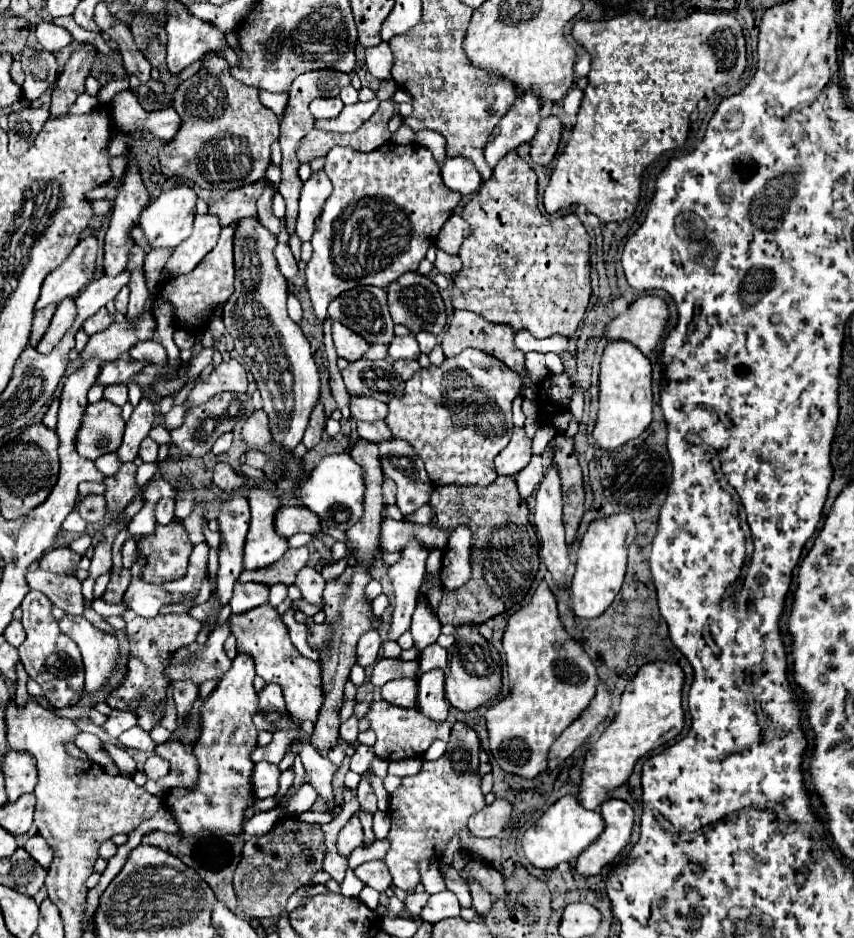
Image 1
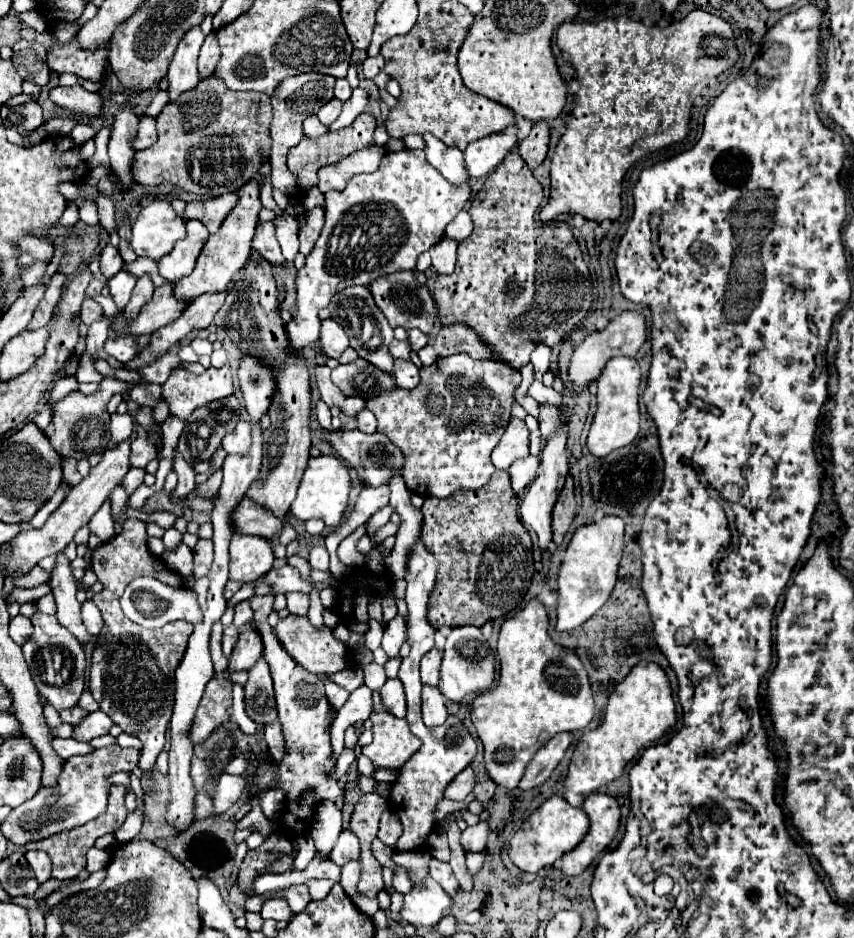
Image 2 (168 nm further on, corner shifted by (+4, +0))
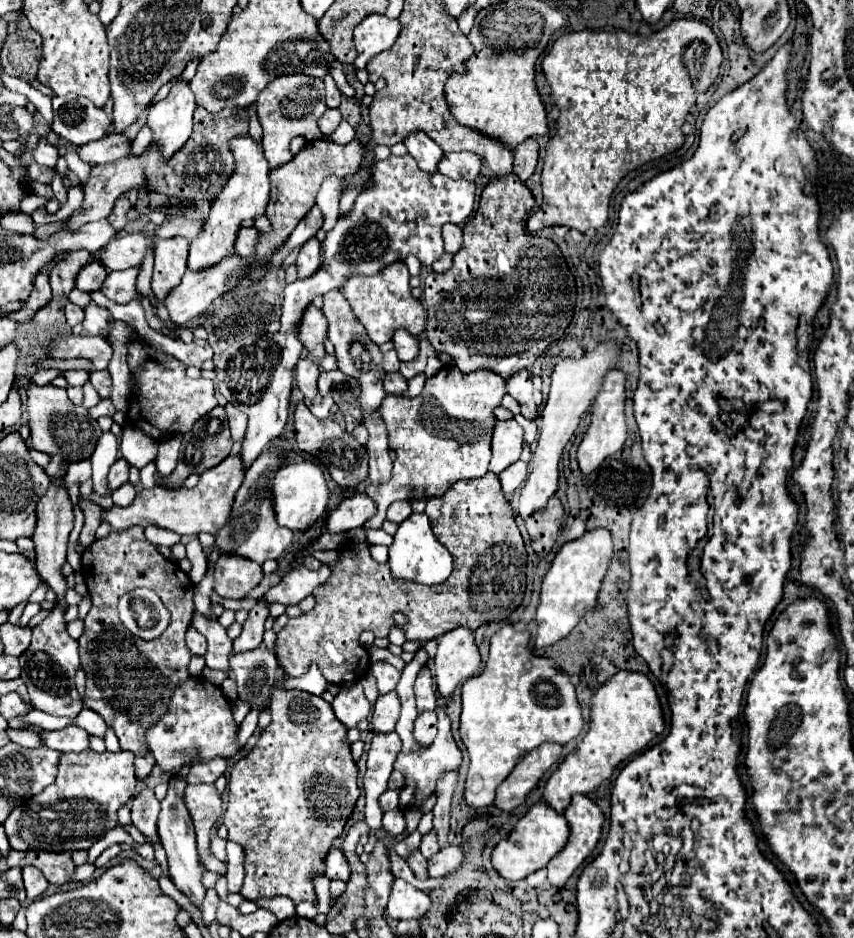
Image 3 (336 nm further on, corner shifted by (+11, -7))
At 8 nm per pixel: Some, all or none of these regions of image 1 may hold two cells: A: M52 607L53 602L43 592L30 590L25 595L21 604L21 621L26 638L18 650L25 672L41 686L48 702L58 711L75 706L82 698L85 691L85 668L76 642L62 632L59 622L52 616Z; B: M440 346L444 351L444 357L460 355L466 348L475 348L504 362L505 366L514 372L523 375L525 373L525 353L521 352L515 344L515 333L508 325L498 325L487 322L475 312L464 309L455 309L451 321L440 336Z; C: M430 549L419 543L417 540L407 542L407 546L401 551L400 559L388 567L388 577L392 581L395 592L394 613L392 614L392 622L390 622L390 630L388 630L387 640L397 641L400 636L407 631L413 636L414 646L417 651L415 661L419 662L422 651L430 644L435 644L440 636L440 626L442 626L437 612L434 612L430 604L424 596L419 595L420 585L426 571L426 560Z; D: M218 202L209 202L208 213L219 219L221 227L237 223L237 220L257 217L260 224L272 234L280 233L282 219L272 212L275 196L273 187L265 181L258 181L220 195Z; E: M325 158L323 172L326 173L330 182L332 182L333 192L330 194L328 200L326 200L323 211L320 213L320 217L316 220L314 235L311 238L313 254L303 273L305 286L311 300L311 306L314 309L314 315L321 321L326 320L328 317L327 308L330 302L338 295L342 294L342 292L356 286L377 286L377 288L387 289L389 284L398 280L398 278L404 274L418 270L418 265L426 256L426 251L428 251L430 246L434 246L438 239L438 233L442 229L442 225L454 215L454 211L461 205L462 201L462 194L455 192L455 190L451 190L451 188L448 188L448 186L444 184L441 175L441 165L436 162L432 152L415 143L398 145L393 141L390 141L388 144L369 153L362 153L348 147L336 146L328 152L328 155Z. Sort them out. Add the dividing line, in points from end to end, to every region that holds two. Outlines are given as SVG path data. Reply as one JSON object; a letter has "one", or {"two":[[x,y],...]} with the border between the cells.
{"A":"one","B":"one","C":{"two":[[419,595],[416,599],[409,630]]},"D":{"two":[[266,182],[255,201],[257,216]]},"E":"one"}

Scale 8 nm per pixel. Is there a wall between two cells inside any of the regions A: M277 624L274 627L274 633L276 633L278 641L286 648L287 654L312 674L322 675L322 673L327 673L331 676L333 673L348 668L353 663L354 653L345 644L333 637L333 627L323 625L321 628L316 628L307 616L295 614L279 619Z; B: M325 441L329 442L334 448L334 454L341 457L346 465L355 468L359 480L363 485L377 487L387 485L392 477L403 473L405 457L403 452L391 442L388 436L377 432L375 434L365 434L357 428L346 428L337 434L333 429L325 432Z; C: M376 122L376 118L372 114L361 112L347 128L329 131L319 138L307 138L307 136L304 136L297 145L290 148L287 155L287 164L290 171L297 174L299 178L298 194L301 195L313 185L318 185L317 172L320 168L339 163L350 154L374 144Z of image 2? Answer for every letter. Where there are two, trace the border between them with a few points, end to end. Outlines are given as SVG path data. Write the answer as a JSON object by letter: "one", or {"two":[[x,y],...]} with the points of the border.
{"A":"one","B":"one","C":"one"}

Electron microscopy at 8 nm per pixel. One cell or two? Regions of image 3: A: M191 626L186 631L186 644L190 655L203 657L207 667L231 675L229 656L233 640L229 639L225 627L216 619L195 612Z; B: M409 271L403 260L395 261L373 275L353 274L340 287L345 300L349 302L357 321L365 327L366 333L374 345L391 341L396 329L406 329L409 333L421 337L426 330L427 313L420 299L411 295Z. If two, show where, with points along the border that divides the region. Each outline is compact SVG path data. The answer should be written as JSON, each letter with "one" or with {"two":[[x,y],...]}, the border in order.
{"A":{"two":[[191,626],[206,640],[207,647],[204,657]]},"B":"one"}

